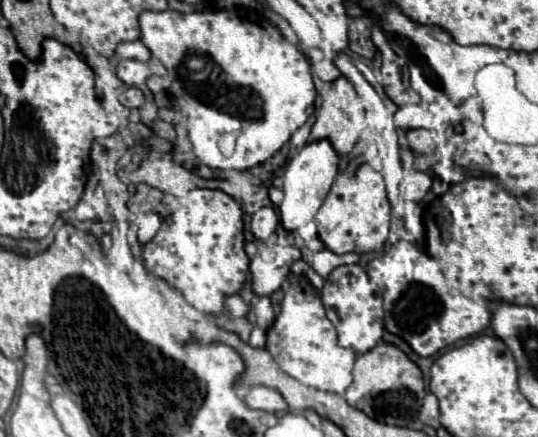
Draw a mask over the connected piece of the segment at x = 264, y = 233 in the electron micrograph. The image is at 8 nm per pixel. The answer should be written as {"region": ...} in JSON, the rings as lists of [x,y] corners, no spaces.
{"region":[[[261,208],[251,216],[251,232],[257,240],[267,240],[279,226],[279,216],[273,208]]]}

